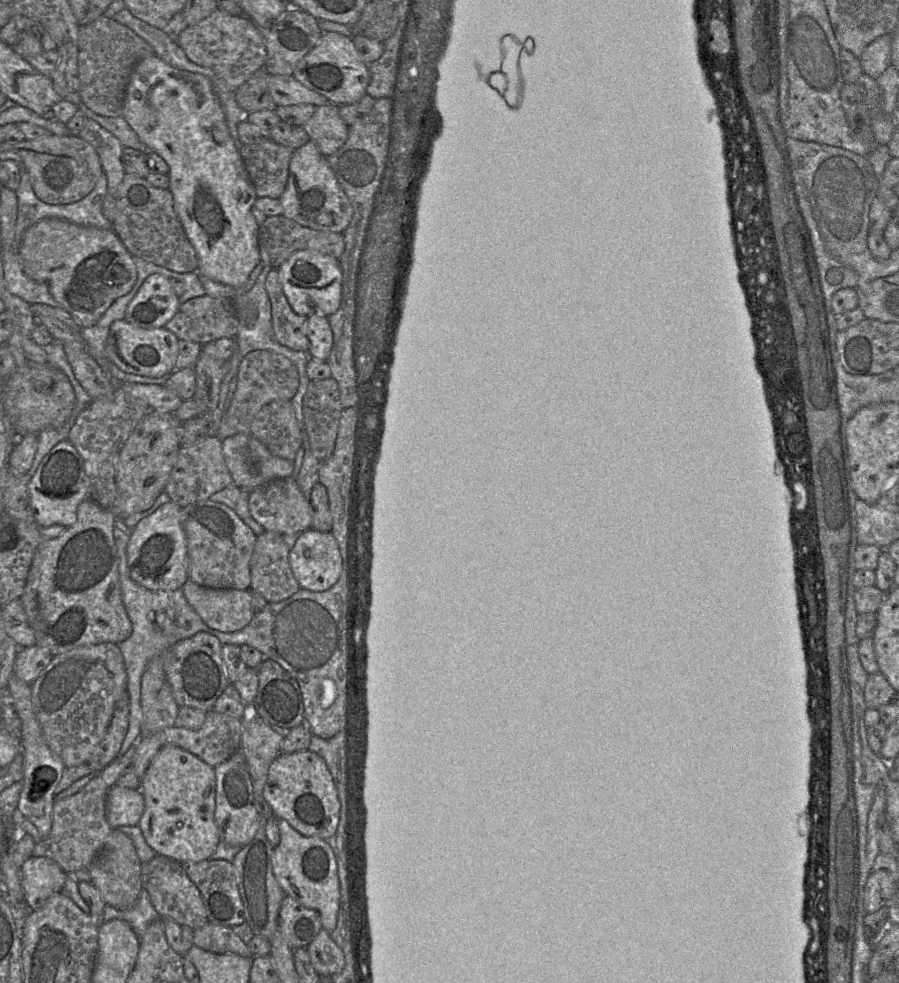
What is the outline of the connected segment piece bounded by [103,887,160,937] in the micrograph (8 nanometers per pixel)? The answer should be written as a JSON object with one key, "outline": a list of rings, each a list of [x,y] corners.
{"outline":[[[141,890],[138,901],[125,910],[119,910],[112,906],[104,907],[104,922],[120,919],[126,921],[138,937],[142,937],[148,926],[159,919],[160,915],[155,910],[147,890]]]}

